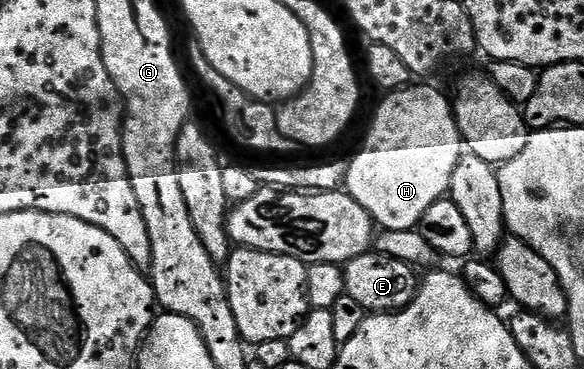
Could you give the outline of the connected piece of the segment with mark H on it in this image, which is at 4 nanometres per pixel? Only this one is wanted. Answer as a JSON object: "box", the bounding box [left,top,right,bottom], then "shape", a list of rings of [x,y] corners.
{"box":[344,85,464,231],"shape":[[[411,85],[403,90],[387,94],[383,99],[386,100],[379,105],[378,112],[374,115],[374,124],[371,125],[370,132],[366,135],[366,144],[363,145],[362,152],[354,160],[349,160],[344,187],[349,195],[369,213],[379,228],[387,231],[391,231],[392,229],[415,229],[418,226],[420,217],[424,217],[424,209],[428,209],[428,205],[432,205],[449,192],[452,173],[456,169],[459,159],[464,154],[462,135],[458,131],[457,121],[454,120],[454,108],[451,100],[449,98],[445,99],[434,87],[417,87],[417,85]]]}

